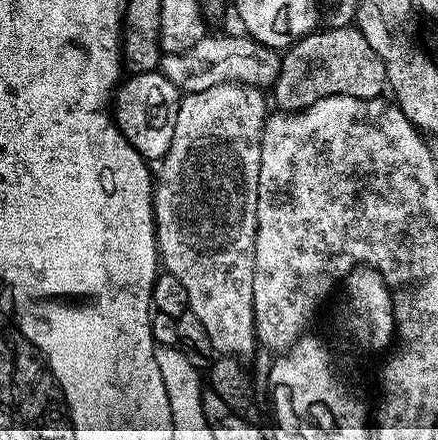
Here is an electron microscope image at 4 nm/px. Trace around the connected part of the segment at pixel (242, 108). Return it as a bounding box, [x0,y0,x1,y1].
[154,82,268,360]

